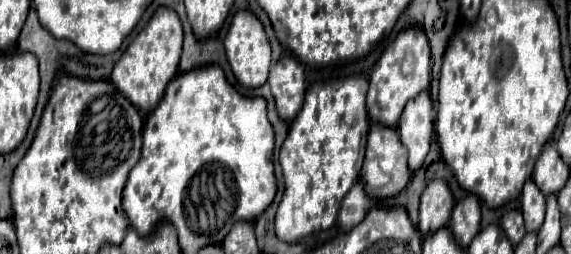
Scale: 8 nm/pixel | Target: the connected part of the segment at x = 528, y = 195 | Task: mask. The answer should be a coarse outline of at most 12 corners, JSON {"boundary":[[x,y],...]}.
{"boundary":[[533,179],[525,181],[521,211],[527,231],[539,231],[545,195]]}

